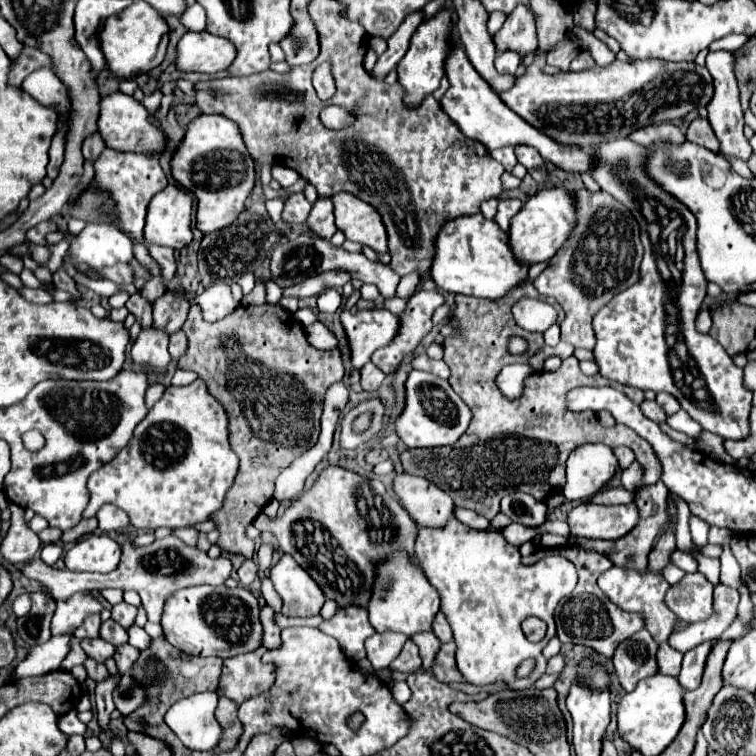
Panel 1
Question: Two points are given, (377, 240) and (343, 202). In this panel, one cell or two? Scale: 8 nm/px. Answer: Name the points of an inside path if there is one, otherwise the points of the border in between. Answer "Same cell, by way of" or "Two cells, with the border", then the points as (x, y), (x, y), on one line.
Same cell, by way of (355, 223)

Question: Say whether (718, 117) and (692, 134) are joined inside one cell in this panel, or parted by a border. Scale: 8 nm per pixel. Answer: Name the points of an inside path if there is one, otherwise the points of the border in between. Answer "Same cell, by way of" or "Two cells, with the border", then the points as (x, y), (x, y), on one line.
Two cells, with the border (708, 118), (709, 123), (711, 124), (711, 127), (713, 128), (715, 135), (717, 136), (717, 139), (720, 141), (719, 152)

